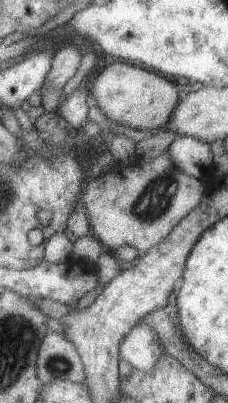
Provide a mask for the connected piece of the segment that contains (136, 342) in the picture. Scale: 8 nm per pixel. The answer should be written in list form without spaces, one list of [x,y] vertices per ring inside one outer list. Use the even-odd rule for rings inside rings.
[[[138,322],[121,339],[118,346],[121,359],[126,360],[133,369],[149,373],[154,370],[158,359],[165,354],[157,333],[149,325]]]

